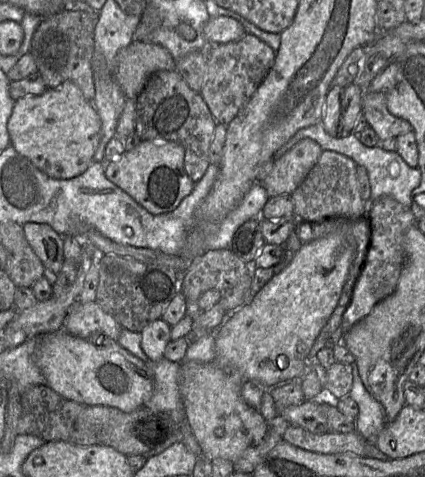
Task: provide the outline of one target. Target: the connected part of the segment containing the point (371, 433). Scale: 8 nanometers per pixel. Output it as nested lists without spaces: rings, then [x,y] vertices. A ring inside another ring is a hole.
[[[354,361],[351,364],[353,370],[353,383],[349,396],[357,403],[359,413],[356,417],[356,431],[367,441],[373,442],[385,426],[385,410],[365,388]]]

